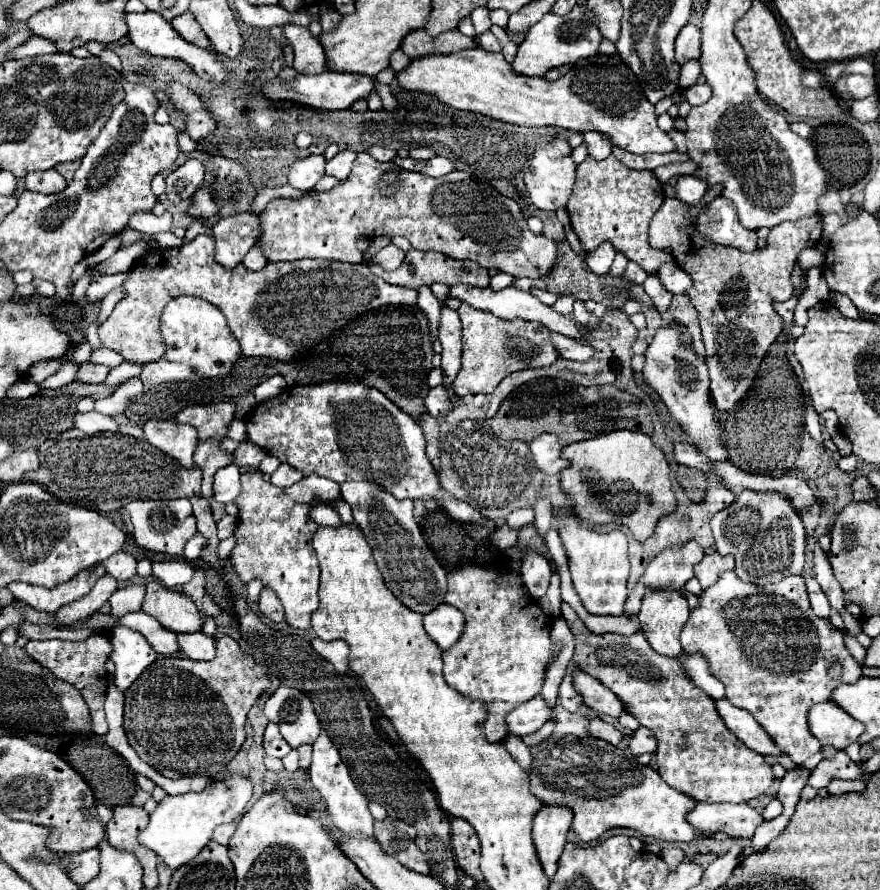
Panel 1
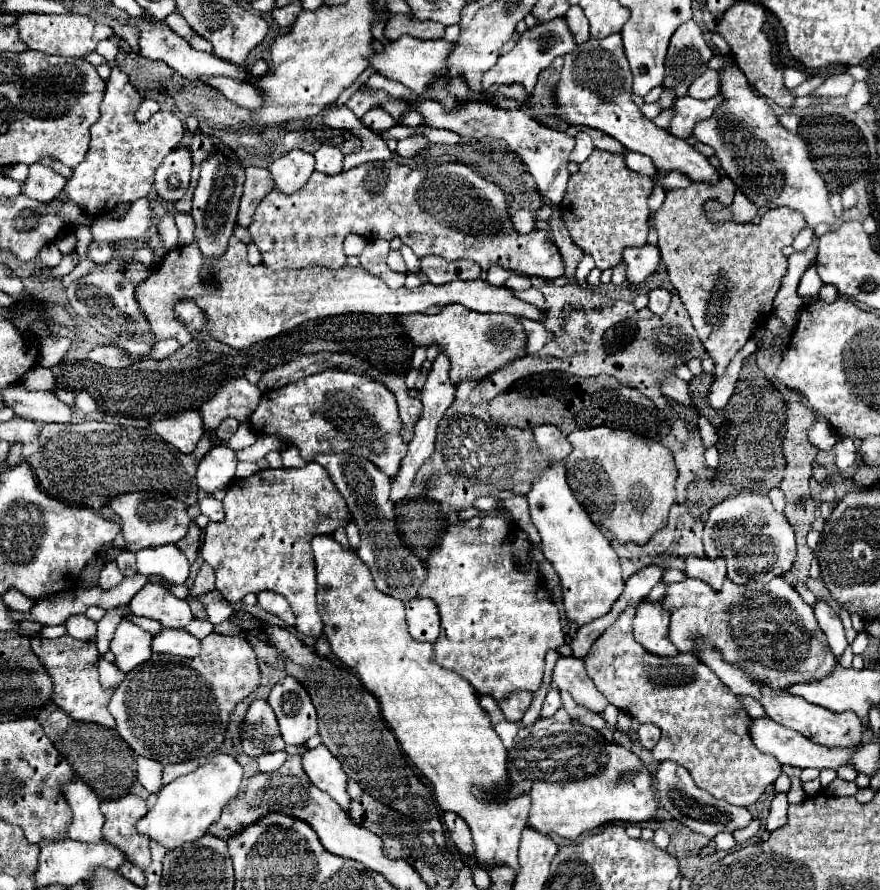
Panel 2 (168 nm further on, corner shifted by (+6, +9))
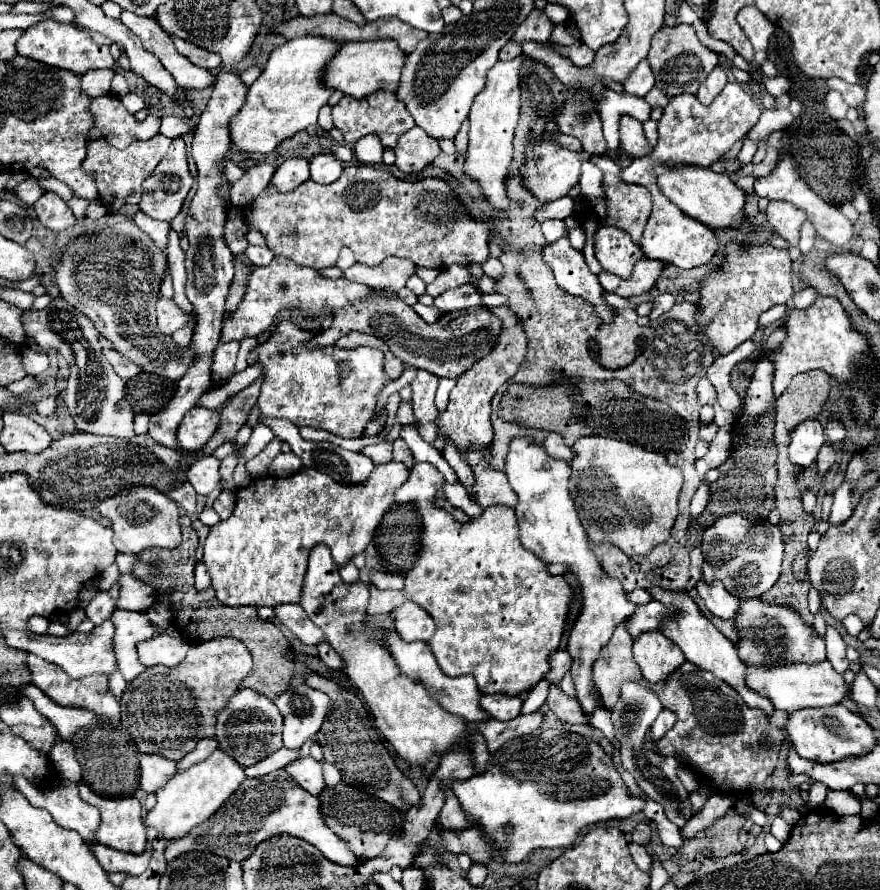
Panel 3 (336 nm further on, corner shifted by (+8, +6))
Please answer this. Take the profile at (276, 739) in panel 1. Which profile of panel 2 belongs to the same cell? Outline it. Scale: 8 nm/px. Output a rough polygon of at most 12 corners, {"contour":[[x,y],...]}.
{"contour":[[255,699],[241,723],[249,757],[285,749],[273,709]]}

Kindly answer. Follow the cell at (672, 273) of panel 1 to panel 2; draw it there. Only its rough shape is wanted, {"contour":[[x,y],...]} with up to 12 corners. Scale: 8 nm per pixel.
{"contour":[[653,245],[623,249],[627,281],[641,283],[659,267]]}

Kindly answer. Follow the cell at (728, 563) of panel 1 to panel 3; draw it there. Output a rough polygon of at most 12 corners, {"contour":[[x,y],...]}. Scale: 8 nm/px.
{"contour":[[705,580],[695,590],[711,614],[731,620],[739,600],[723,588],[723,582]]}

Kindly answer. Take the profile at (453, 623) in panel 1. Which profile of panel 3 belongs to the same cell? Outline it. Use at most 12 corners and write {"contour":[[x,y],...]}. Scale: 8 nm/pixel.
{"contour":[[413,602],[395,608],[399,636],[429,642],[433,618]]}

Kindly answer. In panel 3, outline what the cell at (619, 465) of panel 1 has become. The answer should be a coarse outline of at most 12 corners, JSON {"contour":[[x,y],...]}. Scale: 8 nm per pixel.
{"contour":[[603,436],[573,444],[571,496],[593,544],[649,554],[683,474]]}

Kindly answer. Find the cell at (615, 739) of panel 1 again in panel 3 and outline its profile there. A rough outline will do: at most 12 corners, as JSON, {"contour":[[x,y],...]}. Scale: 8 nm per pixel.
{"contour":[[557,684],[549,686],[547,706],[569,724],[589,718],[577,700]]}

